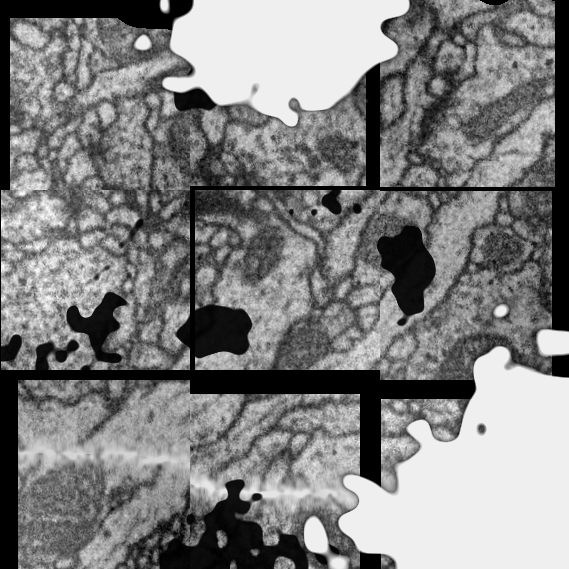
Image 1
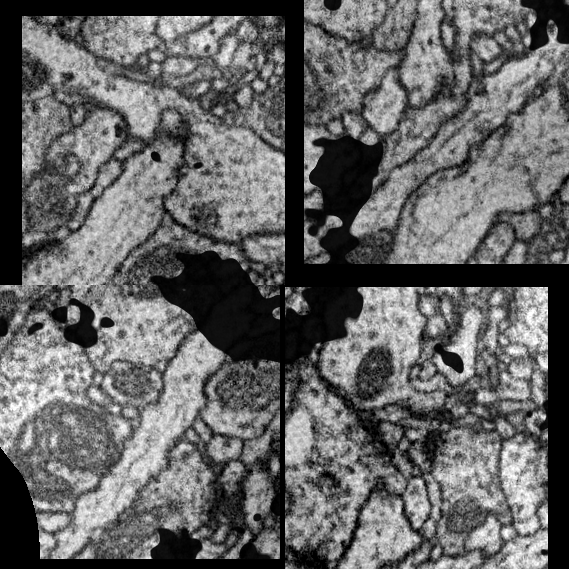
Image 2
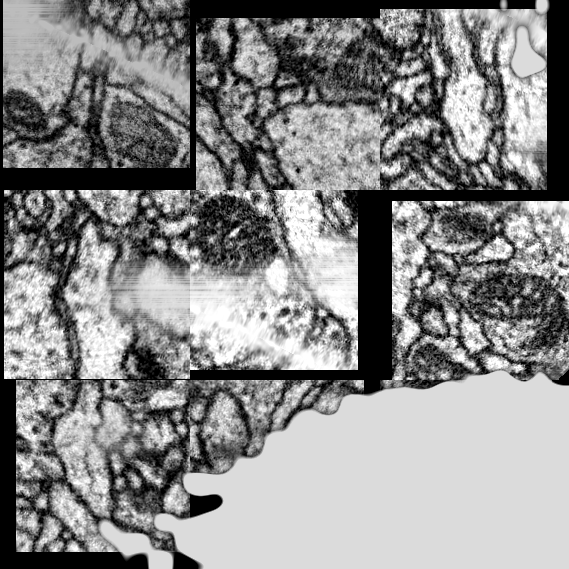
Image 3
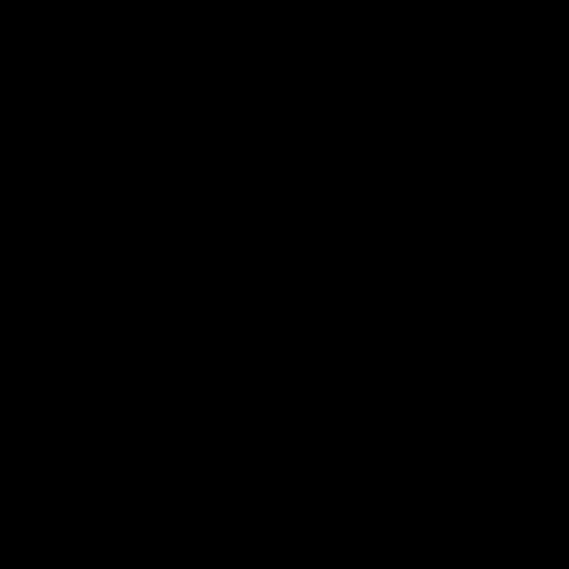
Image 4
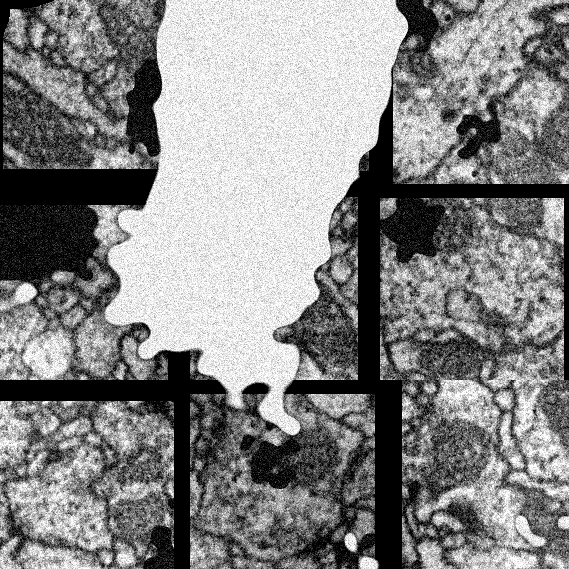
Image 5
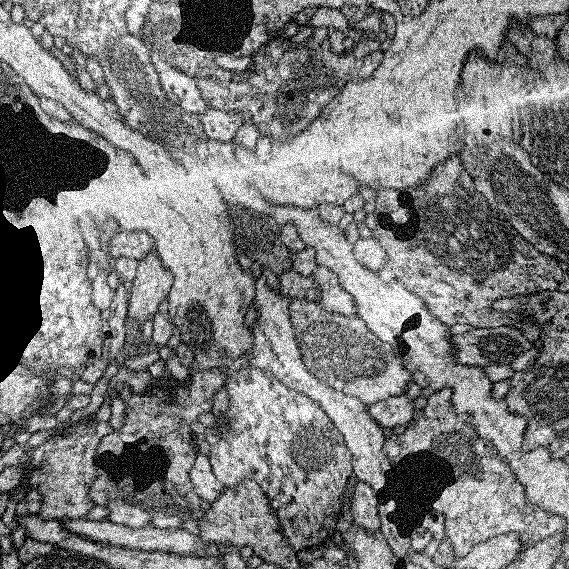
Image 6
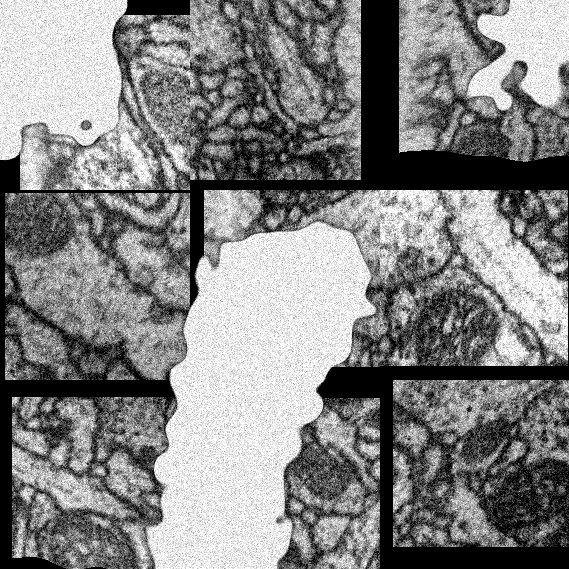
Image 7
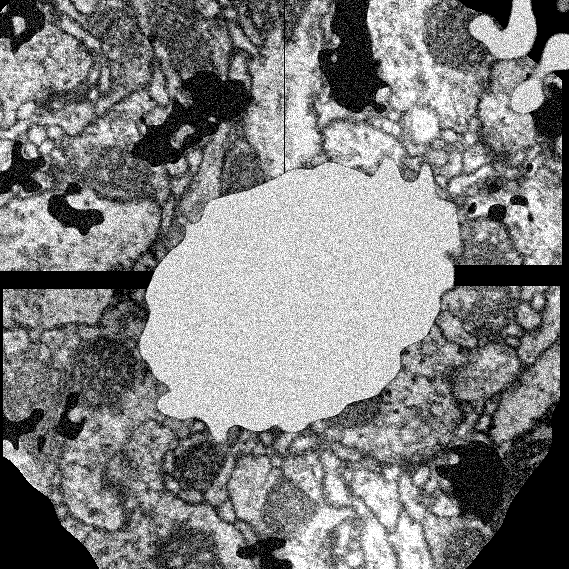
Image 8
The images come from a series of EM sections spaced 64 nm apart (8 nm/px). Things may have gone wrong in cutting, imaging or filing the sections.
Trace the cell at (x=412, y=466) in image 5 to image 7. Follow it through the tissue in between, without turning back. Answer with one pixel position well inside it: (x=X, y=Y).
(x=322, y=478)

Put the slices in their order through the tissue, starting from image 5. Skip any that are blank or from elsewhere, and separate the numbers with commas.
5, 8, 6, 1, 2, 7, 3

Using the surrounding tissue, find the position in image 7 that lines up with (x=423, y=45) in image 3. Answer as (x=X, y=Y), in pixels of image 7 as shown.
(x=247, y=57)

